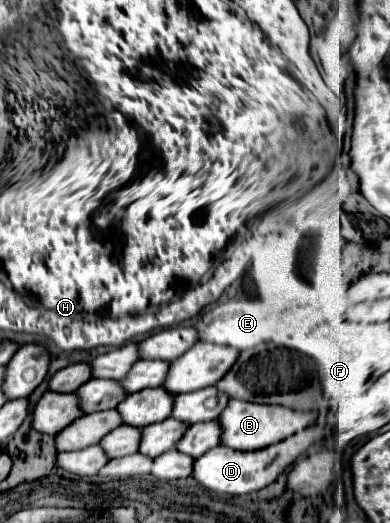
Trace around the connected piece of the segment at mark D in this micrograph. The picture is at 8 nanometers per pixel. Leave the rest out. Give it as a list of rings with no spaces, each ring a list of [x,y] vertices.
[[[307,427],[287,439],[283,439],[281,443],[275,443],[271,447],[265,447],[261,451],[233,451],[229,447],[217,445],[209,451],[205,451],[199,459],[193,461],[193,471],[191,477],[203,485],[209,491],[215,493],[227,493],[227,495],[243,495],[243,493],[251,493],[251,491],[259,491],[263,487],[267,487],[269,483],[273,483],[277,479],[279,473],[283,473],[311,443],[315,443],[317,439],[321,439],[325,435],[325,429],[321,427]]]

